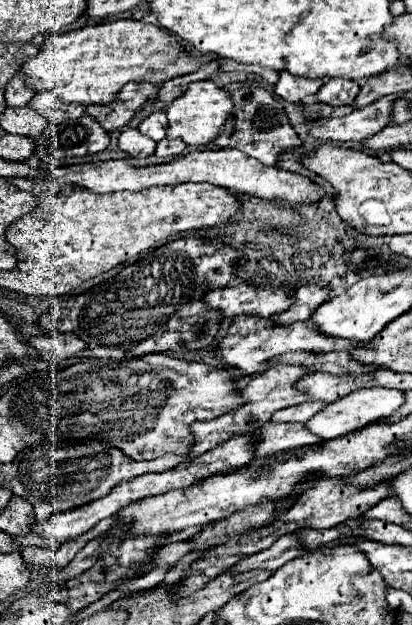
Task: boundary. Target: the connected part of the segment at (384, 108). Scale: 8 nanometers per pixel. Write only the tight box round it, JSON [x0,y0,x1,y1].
[309,96,393,142]

